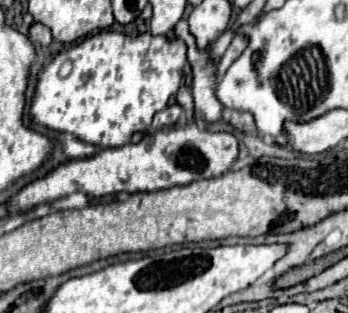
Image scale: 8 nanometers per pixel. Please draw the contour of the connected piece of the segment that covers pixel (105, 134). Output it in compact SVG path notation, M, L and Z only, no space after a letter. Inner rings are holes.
M100 31L98 35L74 45L70 51L54 55L52 63L42 69L42 73L38 75L34 103L30 107L30 117L34 123L40 123L60 133L72 133L100 147L122 147L130 143L130 137L136 131L148 131L154 113L164 109L168 105L168 99L176 95L182 83L180 71L184 65L186 45L178 37L154 37L152 33L128 37L116 31ZM64 61L72 63L72 71L68 77L60 77L60 67Z

